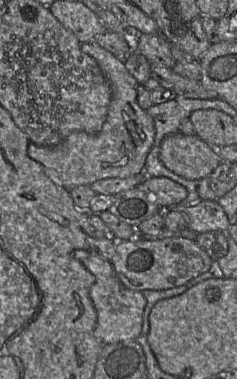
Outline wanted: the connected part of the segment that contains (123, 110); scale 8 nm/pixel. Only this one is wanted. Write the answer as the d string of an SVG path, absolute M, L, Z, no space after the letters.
M95 42L82 43L81 50L96 60L111 87L112 98L103 127L95 134L72 132L60 144L52 147L30 142L27 150L30 158L40 163L54 180L68 190L76 186L89 186L106 178L143 174L155 141L154 120L138 104L139 83L129 73L125 62Z

